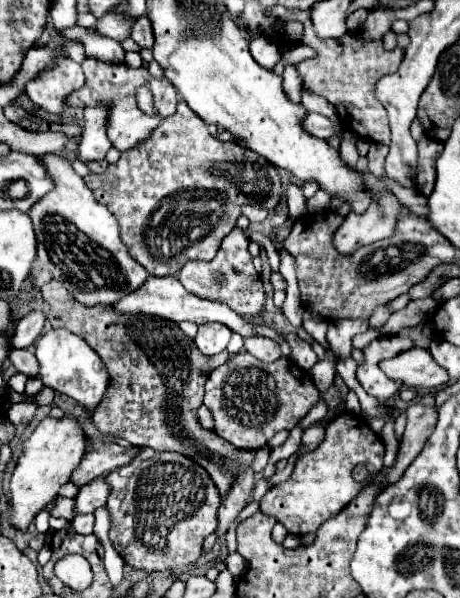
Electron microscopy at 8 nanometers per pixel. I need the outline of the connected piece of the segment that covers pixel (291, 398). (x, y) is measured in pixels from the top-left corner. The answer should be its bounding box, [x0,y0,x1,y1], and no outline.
[205,352,319,450]

